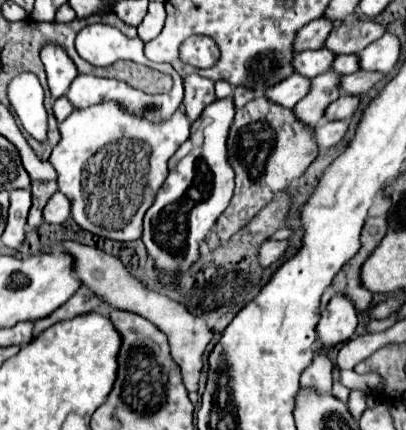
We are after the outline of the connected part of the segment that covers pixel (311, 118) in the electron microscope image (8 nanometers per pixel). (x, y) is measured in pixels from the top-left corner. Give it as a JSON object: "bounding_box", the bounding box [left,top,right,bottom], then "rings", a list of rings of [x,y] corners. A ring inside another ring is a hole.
{"bounding_box":[293,70,339,128],"rings":[[[331,70],[311,80],[309,92],[293,106],[293,114],[301,124],[313,128],[315,124],[321,122],[325,114],[325,104],[329,104],[329,100],[335,100],[339,96],[337,80],[339,76],[333,76]]]}

